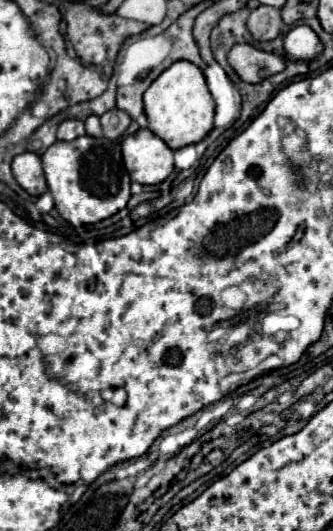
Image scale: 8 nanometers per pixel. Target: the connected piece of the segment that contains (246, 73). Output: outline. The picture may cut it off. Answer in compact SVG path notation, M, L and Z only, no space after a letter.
M236 44L228 52L228 64L244 82L250 82L250 84L258 84L286 68L284 58L272 52L258 50L252 44Z

